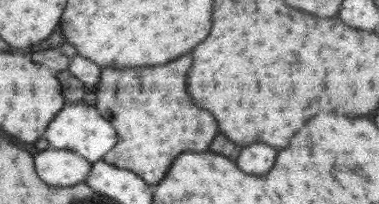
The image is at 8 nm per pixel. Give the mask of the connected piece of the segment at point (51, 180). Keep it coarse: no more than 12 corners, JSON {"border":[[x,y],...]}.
{"border":[[46,149],[34,156],[38,176],[52,186],[83,183],[86,158]]}

